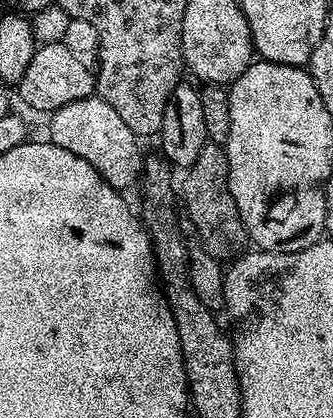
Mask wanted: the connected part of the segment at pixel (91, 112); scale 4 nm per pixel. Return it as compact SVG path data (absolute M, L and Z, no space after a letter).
M90 97L71 101L71 105L63 105L59 110L48 116L49 135L48 142L59 145L59 149L67 149L67 153L75 153L75 157L83 157L87 165L91 165L115 188L126 189L138 182L143 166L143 154L139 137L126 123L119 118L119 113L107 105L99 97Z

